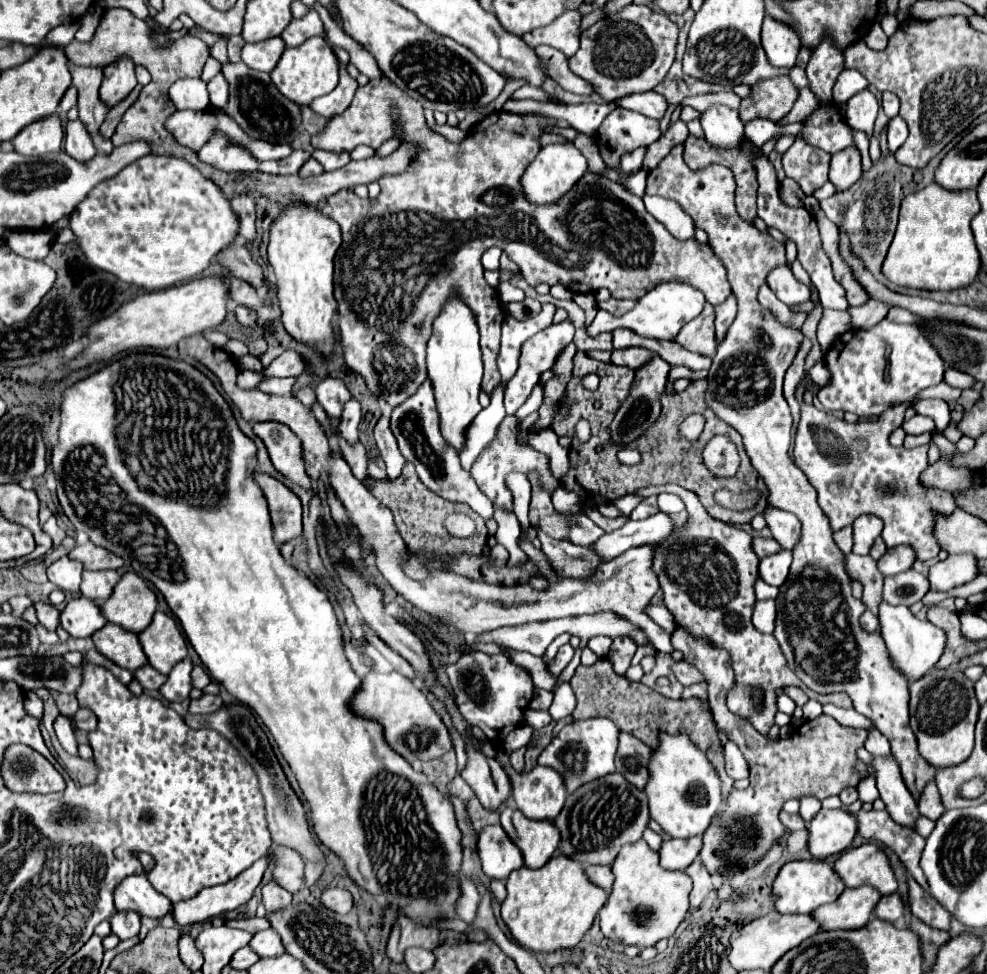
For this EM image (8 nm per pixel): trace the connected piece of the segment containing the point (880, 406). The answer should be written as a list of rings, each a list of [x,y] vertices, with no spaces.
[[[882,320],[870,330],[848,330],[836,338],[824,362],[830,370],[830,384],[820,388],[818,400],[830,412],[854,412],[860,418],[878,418],[890,406],[908,402],[916,414],[930,416],[938,430],[944,430],[950,422],[950,410],[944,400],[916,398],[920,390],[944,380],[944,362],[914,326]]]

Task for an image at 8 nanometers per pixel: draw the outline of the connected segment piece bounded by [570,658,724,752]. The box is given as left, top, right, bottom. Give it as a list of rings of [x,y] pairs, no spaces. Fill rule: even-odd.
[[[602,658],[592,666],[578,666],[576,674],[570,680],[570,686],[578,700],[572,712],[572,720],[608,718],[618,726],[618,730],[636,736],[650,748],[656,748],[660,732],[672,732],[672,736],[676,732],[684,732],[702,752],[724,750],[718,738],[716,724],[710,718],[712,716],[710,708],[704,700],[700,698],[670,700],[666,696],[660,696],[642,682],[630,682],[626,676],[616,676],[612,670],[612,662],[608,658]]]

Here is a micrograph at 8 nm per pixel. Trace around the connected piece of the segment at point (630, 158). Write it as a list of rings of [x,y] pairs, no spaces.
[[[646,146],[644,148],[636,148],[634,152],[628,152],[622,156],[622,162],[620,162],[620,168],[622,172],[636,172],[642,168],[642,162],[644,162],[644,154],[646,154]]]

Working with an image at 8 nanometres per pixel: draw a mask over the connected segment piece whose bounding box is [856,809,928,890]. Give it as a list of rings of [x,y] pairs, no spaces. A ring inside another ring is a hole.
[[[861,809],[858,818],[858,834],[866,840],[882,842],[888,848],[892,848],[900,862],[906,866],[906,870],[916,878],[924,890],[928,888],[926,878],[920,870],[920,854],[924,850],[924,838],[916,834],[912,828],[904,828],[902,824],[896,824],[890,814],[878,814],[877,810],[865,811]]]

